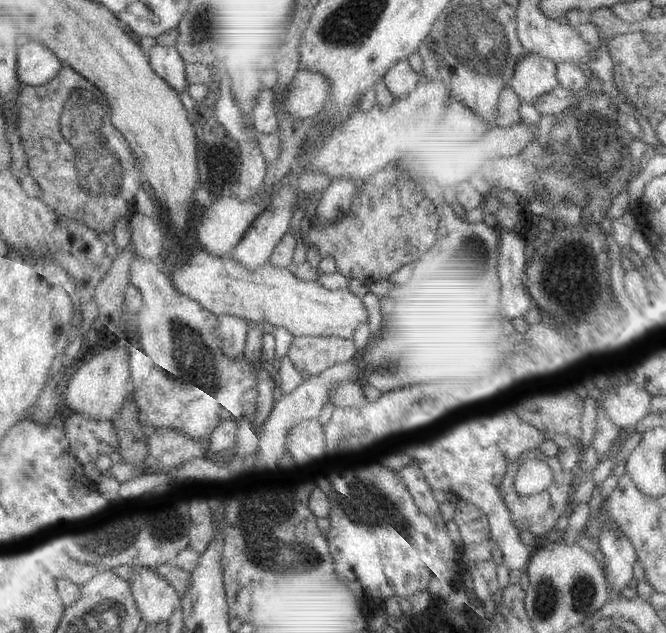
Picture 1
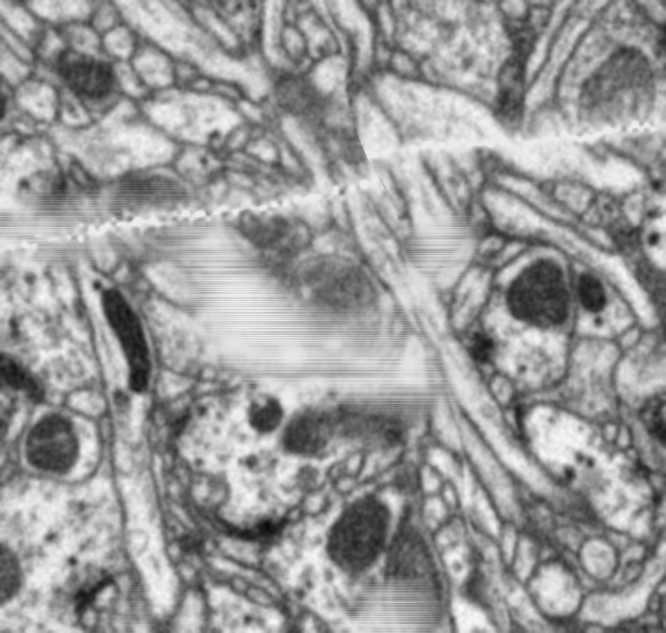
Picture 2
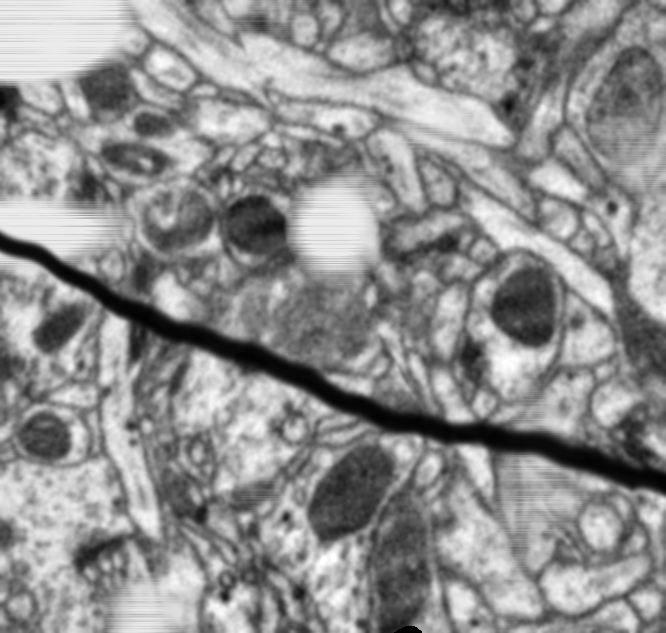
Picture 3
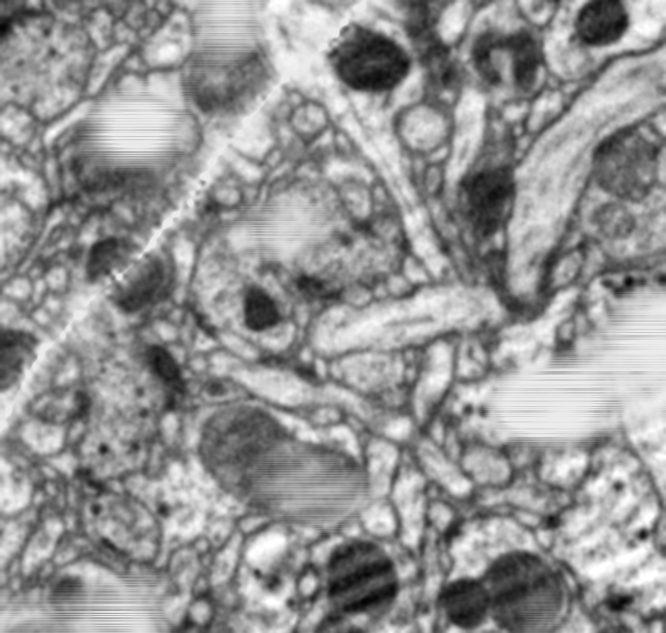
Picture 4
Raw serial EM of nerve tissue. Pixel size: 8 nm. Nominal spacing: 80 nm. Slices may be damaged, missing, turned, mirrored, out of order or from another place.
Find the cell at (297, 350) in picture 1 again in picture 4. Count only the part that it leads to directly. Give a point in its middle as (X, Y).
(380, 376)

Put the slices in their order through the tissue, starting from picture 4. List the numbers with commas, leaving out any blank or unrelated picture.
4, 1, 3, 2

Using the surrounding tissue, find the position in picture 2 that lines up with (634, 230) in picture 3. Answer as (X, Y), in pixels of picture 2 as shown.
(644, 204)

